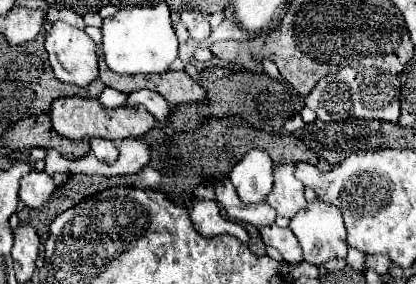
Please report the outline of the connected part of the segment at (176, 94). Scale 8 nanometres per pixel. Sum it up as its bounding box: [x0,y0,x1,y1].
[98,57,206,105]

